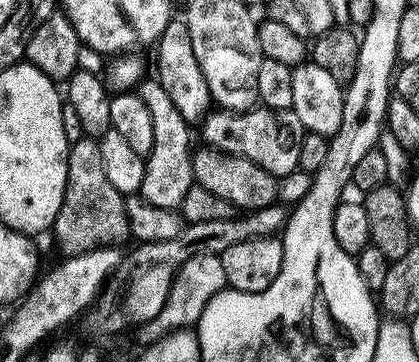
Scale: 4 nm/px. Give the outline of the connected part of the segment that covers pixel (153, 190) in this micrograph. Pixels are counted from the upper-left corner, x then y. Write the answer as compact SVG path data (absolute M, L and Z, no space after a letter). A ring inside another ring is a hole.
M144 77L137 86L139 98L145 100L145 108L149 108L149 116L153 116L153 148L143 163L145 176L141 180L138 193L157 208L178 211L181 200L185 200L185 192L189 192L189 188L195 182L193 145L191 146L192 127L185 120L185 116L177 112L165 88L161 88L158 77L150 77Z

